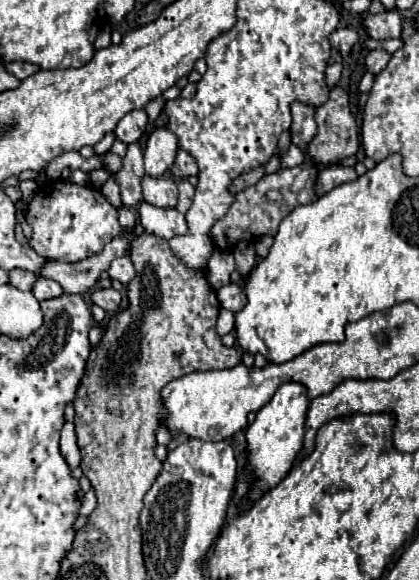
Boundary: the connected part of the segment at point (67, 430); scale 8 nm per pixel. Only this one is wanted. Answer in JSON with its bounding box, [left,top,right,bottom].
[60,421,80,469]

